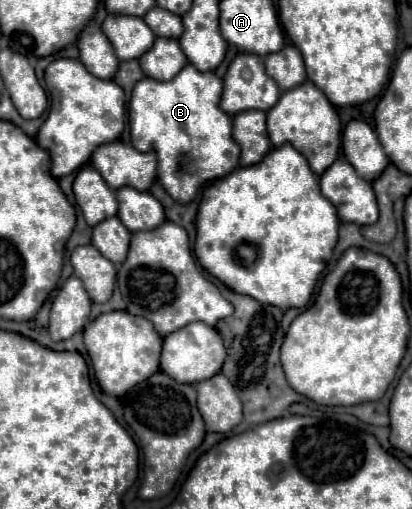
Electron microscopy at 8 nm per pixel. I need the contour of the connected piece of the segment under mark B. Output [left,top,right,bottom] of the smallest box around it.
[129,63,239,203]

